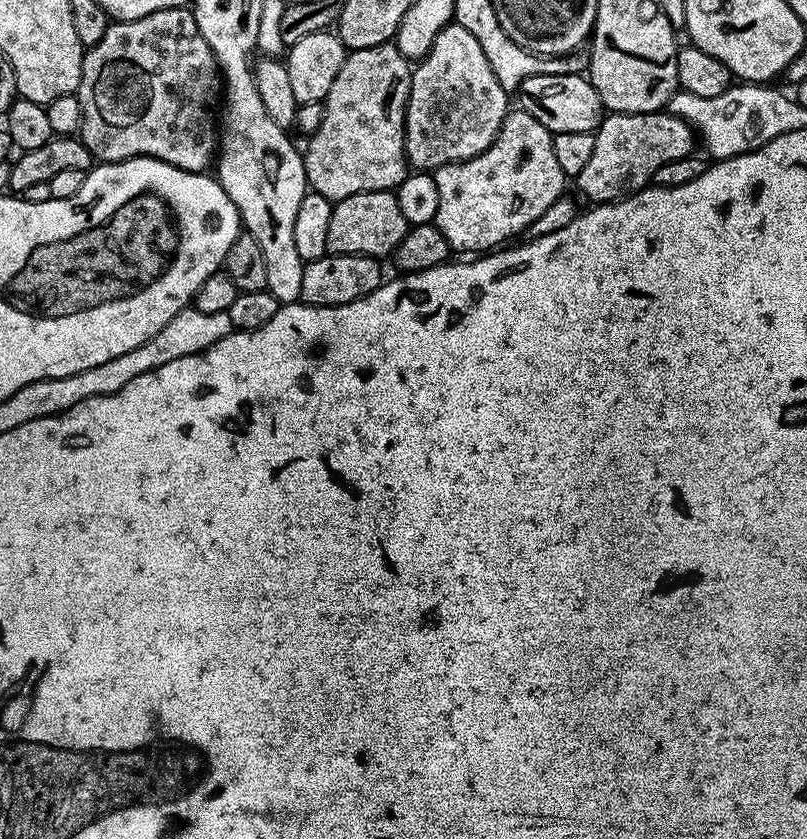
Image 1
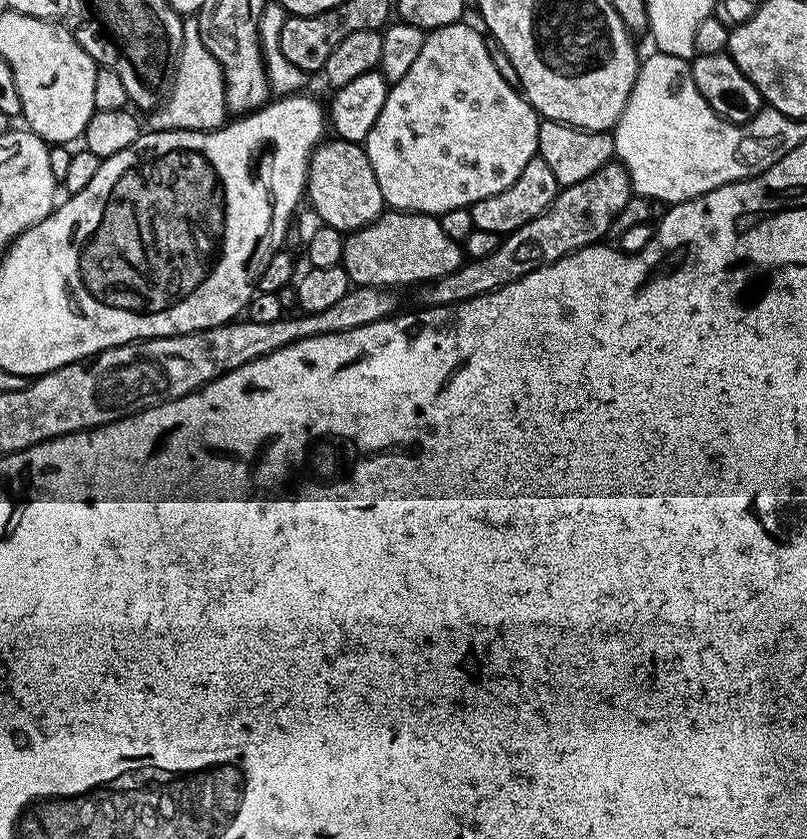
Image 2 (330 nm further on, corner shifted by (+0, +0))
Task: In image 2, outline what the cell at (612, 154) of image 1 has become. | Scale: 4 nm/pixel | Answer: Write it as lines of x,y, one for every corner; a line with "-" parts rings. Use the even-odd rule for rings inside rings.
613,162
602,166
602,170
590,174
590,178
582,178
582,182
578,182
574,186
561,188
552,205
541,216
526,222
526,226
507,233
501,239
498,250
494,250
494,254
490,254
490,258
468,260
461,264
458,271
451,272
442,278
423,285
417,291
420,292
416,296
417,305
426,308
438,308
445,304
459,304
461,300
473,300
479,296
485,296
487,292
498,290
510,282
518,282
523,276
538,270
542,266
558,262
570,252
576,252
579,248
585,248
603,241
605,239
604,235
607,237
611,233
614,218
618,218
618,214
622,214
622,210
633,199
632,179
623,163

